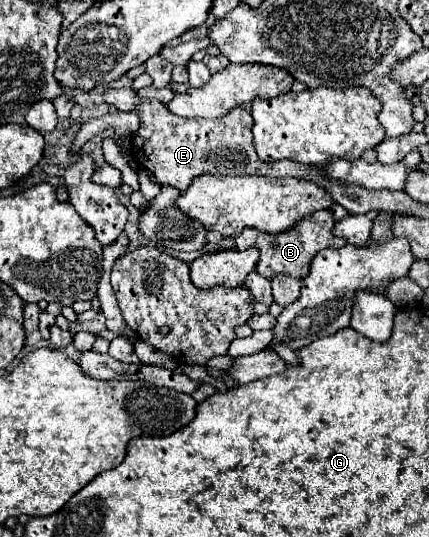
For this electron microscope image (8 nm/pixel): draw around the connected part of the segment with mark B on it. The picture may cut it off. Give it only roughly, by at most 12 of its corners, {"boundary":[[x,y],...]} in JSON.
{"boundary":[[317,210],[293,230],[267,234],[243,228],[237,248],[257,246],[265,278],[303,278],[333,236],[333,210]]}

